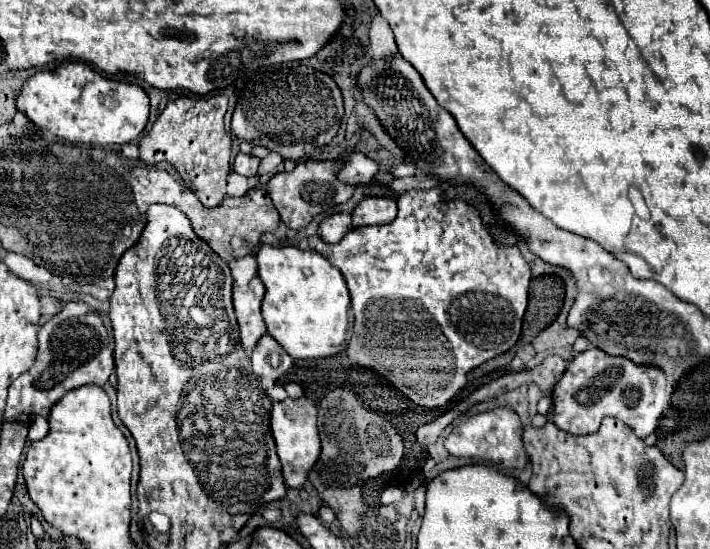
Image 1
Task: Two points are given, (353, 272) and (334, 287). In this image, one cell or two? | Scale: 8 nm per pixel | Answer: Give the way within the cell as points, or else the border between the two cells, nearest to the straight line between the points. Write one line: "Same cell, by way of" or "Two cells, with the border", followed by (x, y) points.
Two cells, with the border (310, 250), (317, 251), (328, 259), (332, 265), (335, 265), (344, 276), (344, 281), (348, 286), (351, 297), (352, 329), (346, 351)

